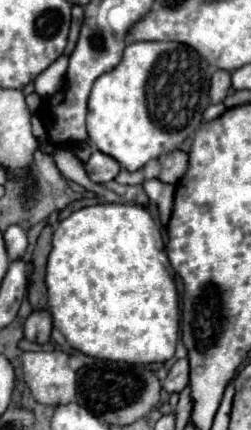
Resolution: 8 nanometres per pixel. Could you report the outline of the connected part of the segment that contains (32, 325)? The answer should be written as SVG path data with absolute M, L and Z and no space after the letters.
M32 312L24 322L24 338L36 344L46 344L50 340L52 318L48 312Z

